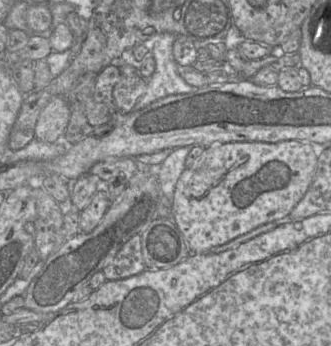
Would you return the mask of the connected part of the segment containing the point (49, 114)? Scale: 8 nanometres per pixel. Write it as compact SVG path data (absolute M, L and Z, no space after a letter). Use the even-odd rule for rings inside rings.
M65 96L52 97L38 117L35 138L46 143L62 141L70 115L70 105Z

